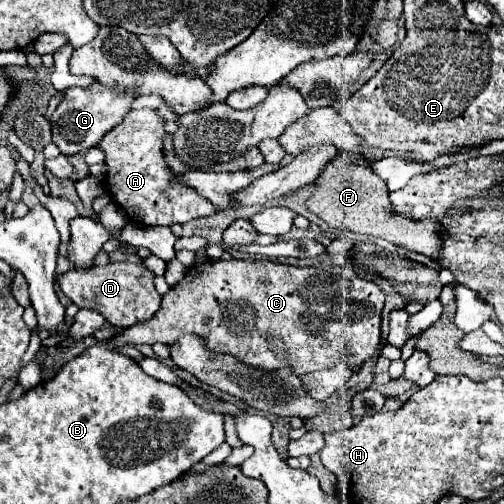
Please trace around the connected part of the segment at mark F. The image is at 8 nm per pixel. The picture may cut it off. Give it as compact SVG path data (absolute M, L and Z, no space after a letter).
M338 151L338 155L328 161L328 165L322 169L322 173L314 181L314 193L306 199L306 207L330 227L374 235L394 243L396 247L404 247L408 251L416 251L426 257L432 257L432 253L436 253L436 249L440 247L440 237L436 239L436 223L412 221L412 219L394 215L390 211L386 183L378 175L374 175L372 169L364 163L364 157L354 151L350 153Z

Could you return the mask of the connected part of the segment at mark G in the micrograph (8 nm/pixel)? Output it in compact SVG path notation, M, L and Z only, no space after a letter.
M94 81L90 87L72 87L64 91L64 99L56 107L50 123L52 123L52 143L60 149L62 155L76 155L82 149L90 149L98 145L100 137L112 129L112 125L118 125L120 119L128 113L128 107L134 99L132 91L116 93L114 89L104 89L98 81Z

